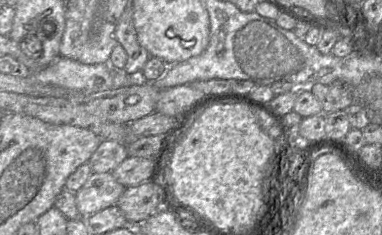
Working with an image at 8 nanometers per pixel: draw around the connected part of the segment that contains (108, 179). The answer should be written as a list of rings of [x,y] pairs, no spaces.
[[[111,172],[92,173],[75,193],[80,216],[89,217],[105,208],[116,205],[125,189]]]

